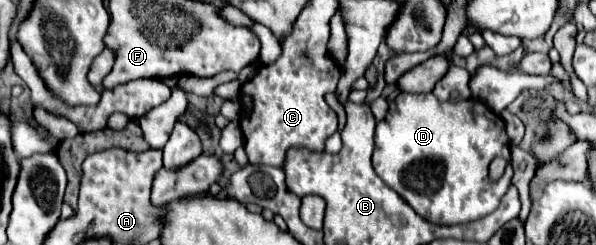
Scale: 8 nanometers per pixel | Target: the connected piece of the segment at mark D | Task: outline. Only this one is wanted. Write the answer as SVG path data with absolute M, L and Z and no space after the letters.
M402 92L390 102L390 110L384 120L376 124L374 134L374 172L396 192L400 194L424 220L432 224L466 224L494 212L510 186L512 166L508 164L504 174L498 180L490 180L488 166L490 162L502 156L510 162L510 142L504 130L504 120L488 110L480 100L464 102L440 102L432 94L410 94Z

